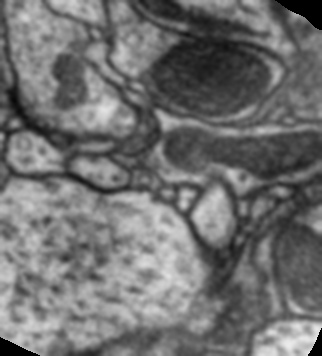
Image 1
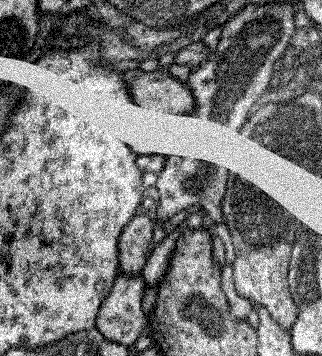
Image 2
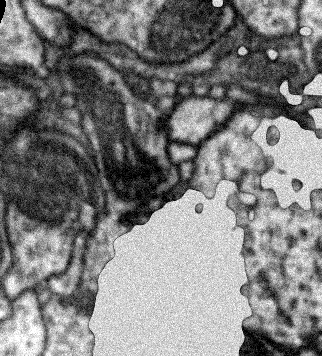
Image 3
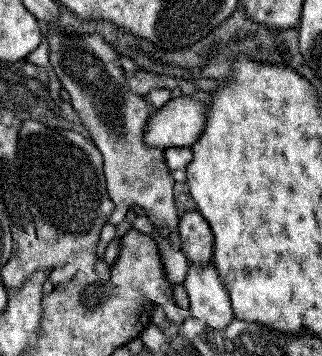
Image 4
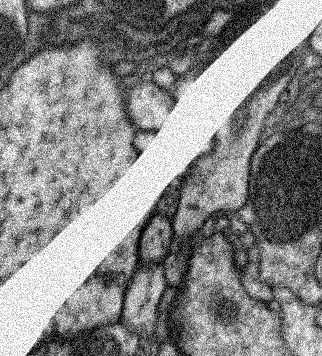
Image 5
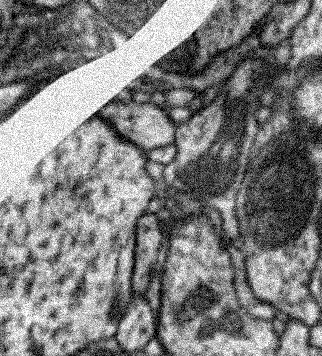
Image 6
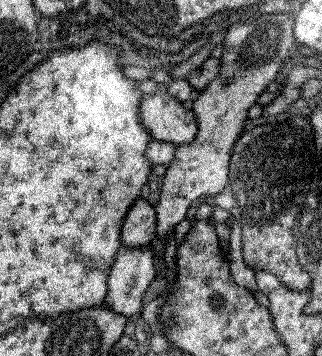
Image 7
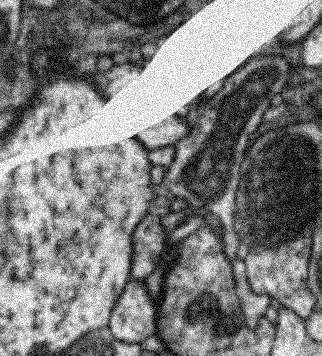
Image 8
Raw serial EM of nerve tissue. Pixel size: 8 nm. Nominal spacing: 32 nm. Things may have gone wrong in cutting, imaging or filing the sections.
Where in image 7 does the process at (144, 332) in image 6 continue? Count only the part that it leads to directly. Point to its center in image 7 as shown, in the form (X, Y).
(133, 270)

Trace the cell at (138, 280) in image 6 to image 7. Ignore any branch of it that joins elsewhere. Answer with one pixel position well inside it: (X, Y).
(138, 230)

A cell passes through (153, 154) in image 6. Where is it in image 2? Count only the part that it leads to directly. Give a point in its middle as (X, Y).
(148, 163)

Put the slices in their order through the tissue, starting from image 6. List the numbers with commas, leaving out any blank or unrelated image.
6, 3, 8, 1, 2, 4, 5, 7

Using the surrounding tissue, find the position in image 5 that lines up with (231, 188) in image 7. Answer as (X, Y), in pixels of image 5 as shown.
(251, 203)

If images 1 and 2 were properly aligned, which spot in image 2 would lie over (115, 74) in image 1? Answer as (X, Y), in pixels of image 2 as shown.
(229, 279)

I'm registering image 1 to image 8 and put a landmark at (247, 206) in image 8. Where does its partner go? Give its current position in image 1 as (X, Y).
(180, 101)

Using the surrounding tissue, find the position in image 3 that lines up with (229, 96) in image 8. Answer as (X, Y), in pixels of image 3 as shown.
(115, 90)

